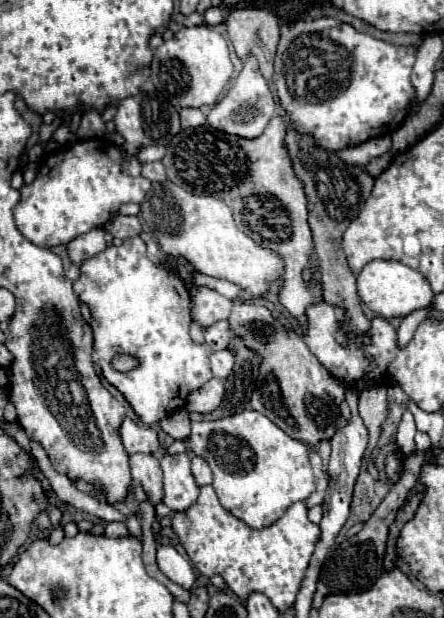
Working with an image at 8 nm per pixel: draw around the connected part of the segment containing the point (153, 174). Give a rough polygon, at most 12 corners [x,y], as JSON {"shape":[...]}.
{"shape":[[161,161],[145,163],[141,175],[149,181],[167,179]]}

